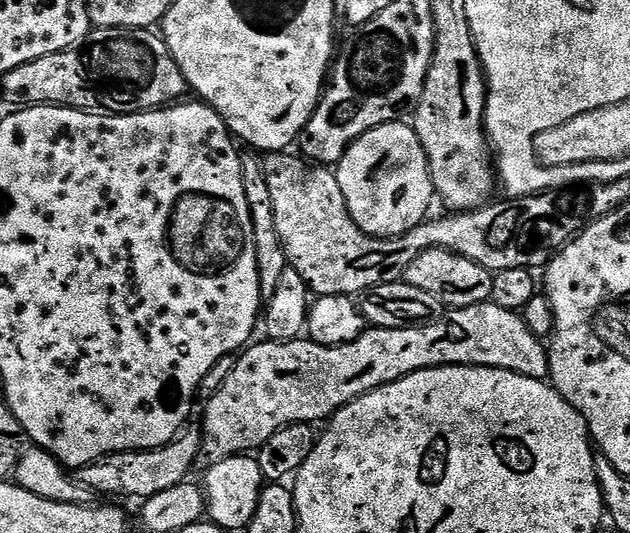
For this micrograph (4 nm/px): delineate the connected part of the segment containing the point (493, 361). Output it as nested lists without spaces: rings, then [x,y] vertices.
[[[491,302],[486,304],[475,304],[469,308],[457,308],[449,311],[447,315],[438,322],[434,322],[425,328],[369,327],[359,338],[357,338],[357,340],[350,342],[346,346],[327,348],[321,344],[315,344],[312,340],[307,338],[286,341],[265,339],[263,343],[264,344],[253,343],[251,346],[245,347],[243,351],[239,353],[234,370],[230,374],[230,378],[226,378],[226,382],[222,382],[222,390],[218,390],[218,394],[207,397],[205,404],[208,405],[204,408],[204,424],[202,423],[202,448],[207,455],[209,452],[209,454],[212,455],[212,458],[255,453],[279,428],[285,428],[287,424],[312,424],[313,422],[317,422],[316,420],[321,420],[321,422],[327,421],[332,413],[336,412],[339,408],[346,407],[351,400],[356,400],[359,396],[365,396],[367,392],[372,392],[384,384],[393,384],[393,382],[400,380],[404,376],[409,376],[415,372],[421,372],[423,368],[443,368],[445,366],[501,368],[502,370],[510,370],[514,374],[522,374],[526,378],[534,378],[535,380],[542,381],[547,381],[549,379],[548,348],[546,347],[545,341],[541,339],[541,337],[532,333],[530,326],[526,326],[526,322],[520,312],[502,310],[502,306],[498,306]]]

